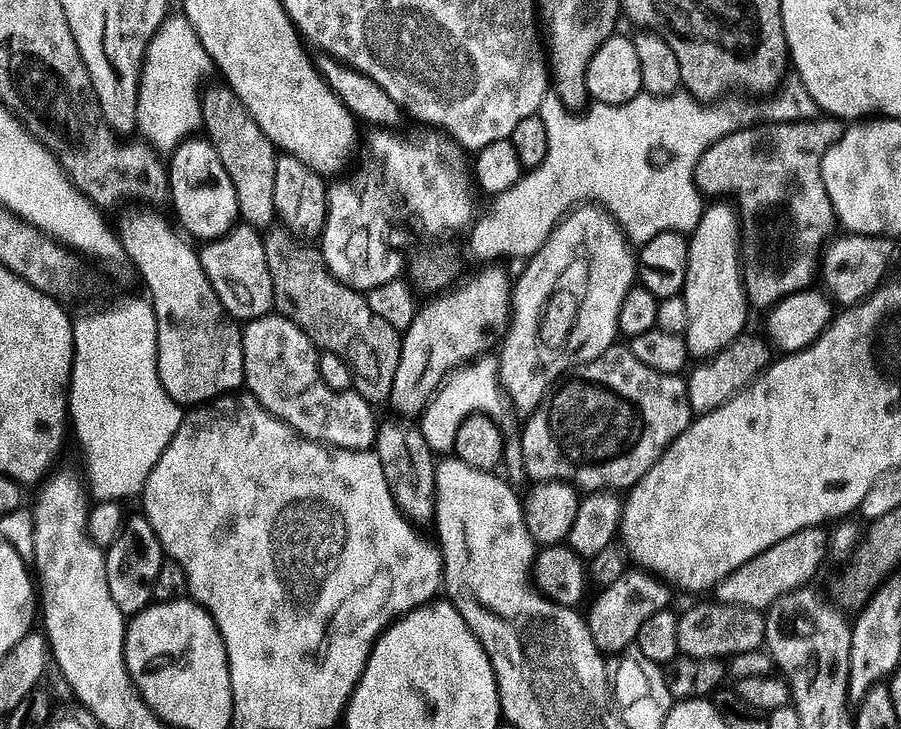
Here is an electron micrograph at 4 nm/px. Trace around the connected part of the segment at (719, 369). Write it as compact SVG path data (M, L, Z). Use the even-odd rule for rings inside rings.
M745 334L728 348L722 349L717 356L705 359L696 369L687 373L687 407L696 411L697 417L710 414L726 402L730 402L740 392L745 392L760 376L763 376L774 363L774 349L767 339Z

